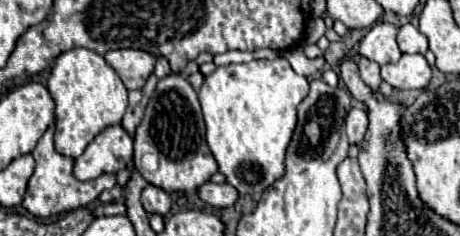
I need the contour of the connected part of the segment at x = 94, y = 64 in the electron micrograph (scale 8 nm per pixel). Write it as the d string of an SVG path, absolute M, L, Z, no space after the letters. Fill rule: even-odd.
M72 48L56 58L48 78L48 90L56 102L54 146L56 152L70 158L78 158L104 128L120 124L128 104L126 88L118 74L100 54L88 48Z

